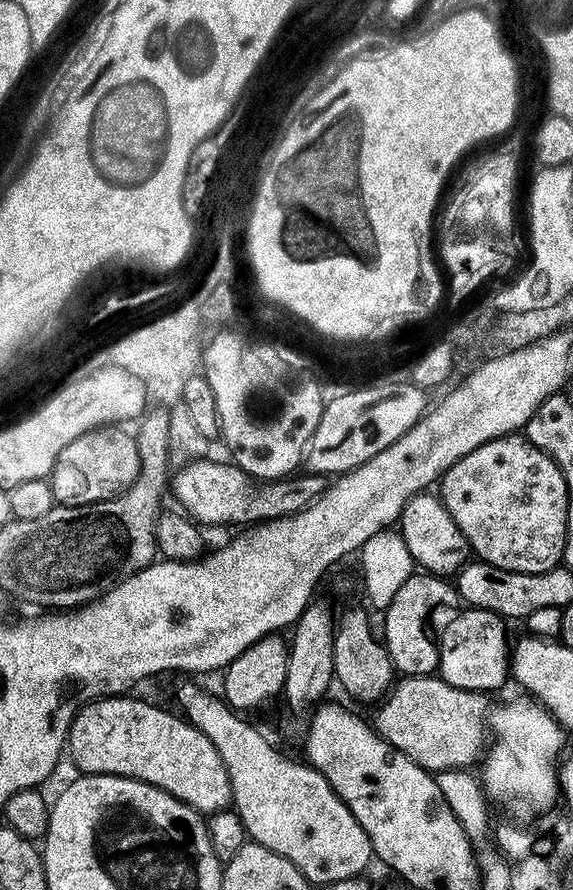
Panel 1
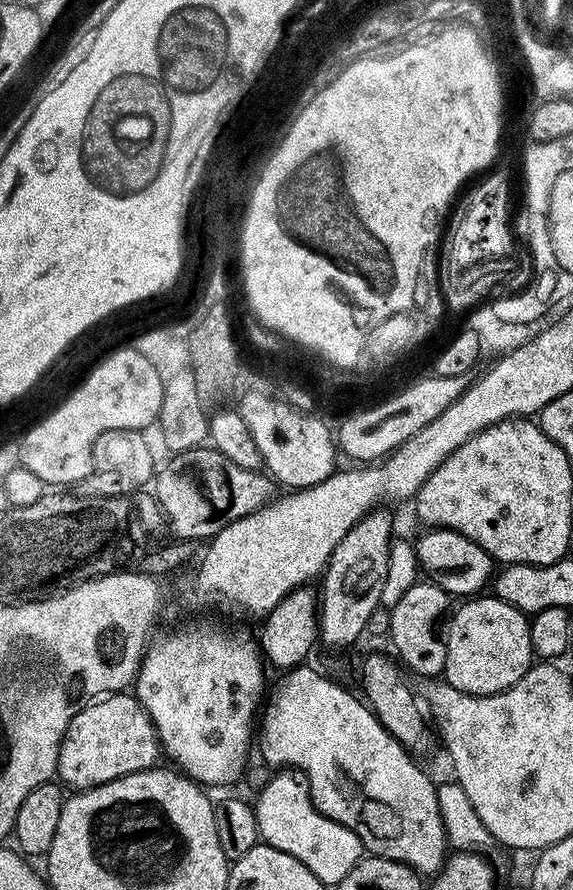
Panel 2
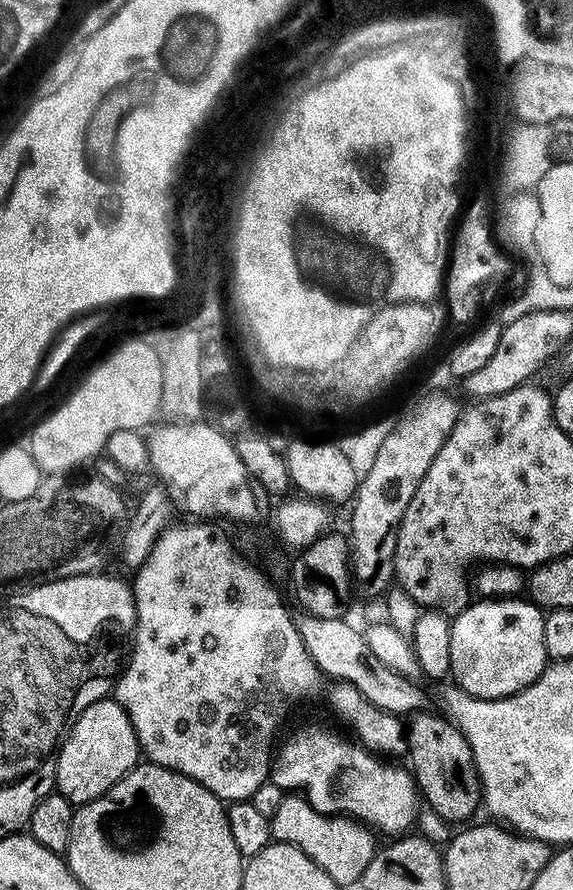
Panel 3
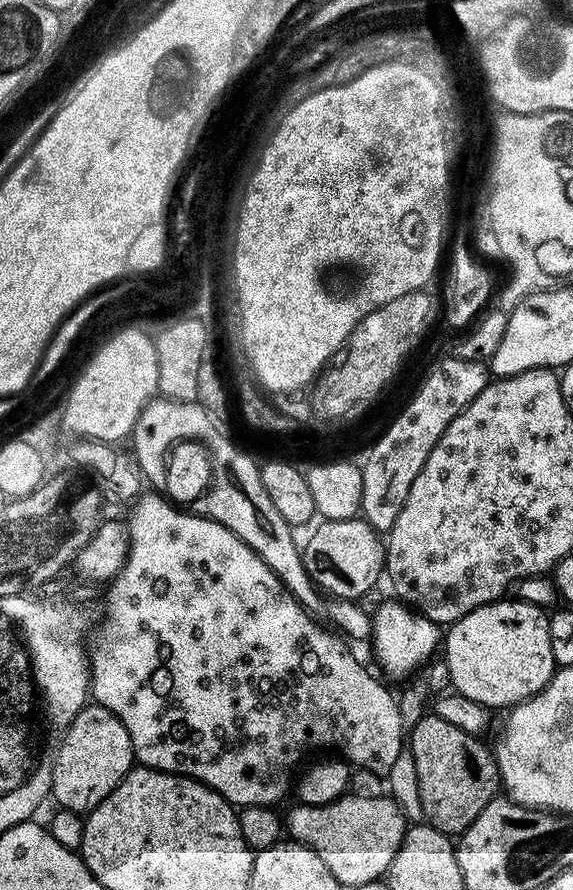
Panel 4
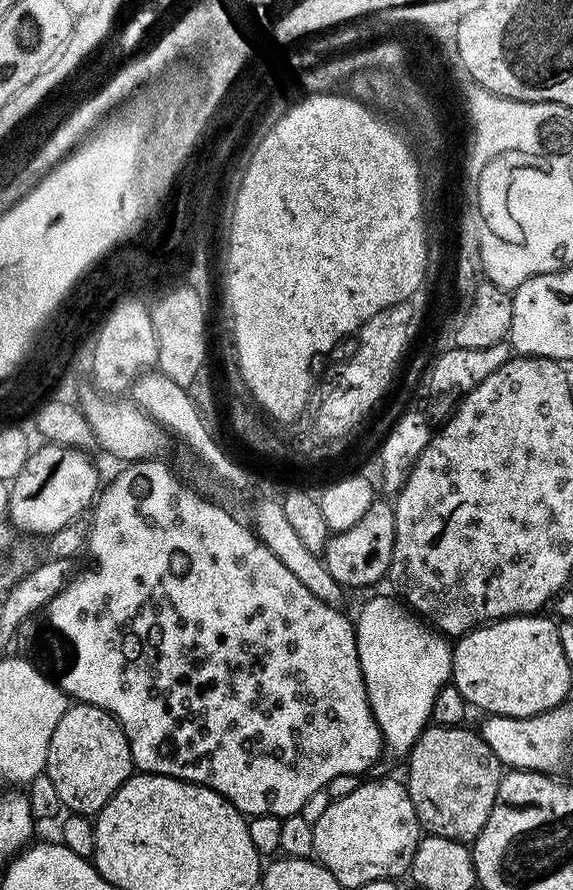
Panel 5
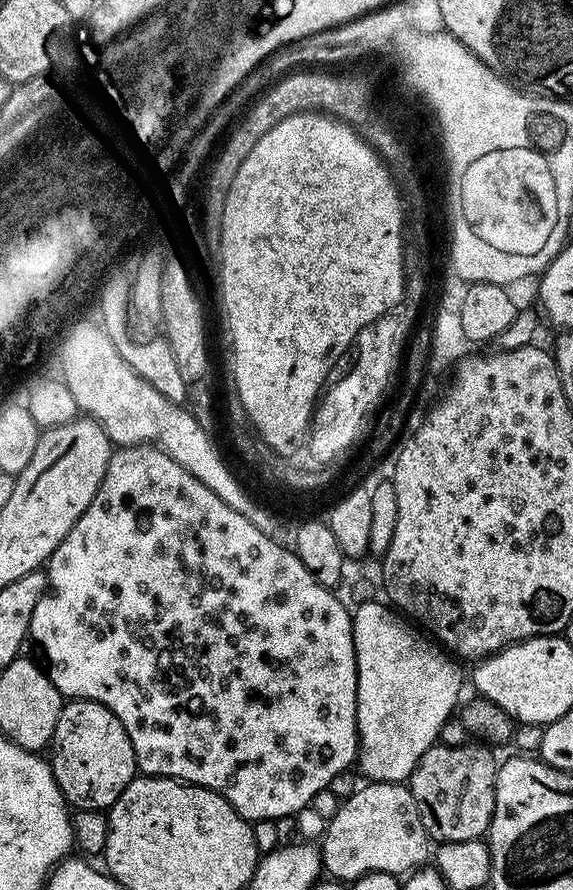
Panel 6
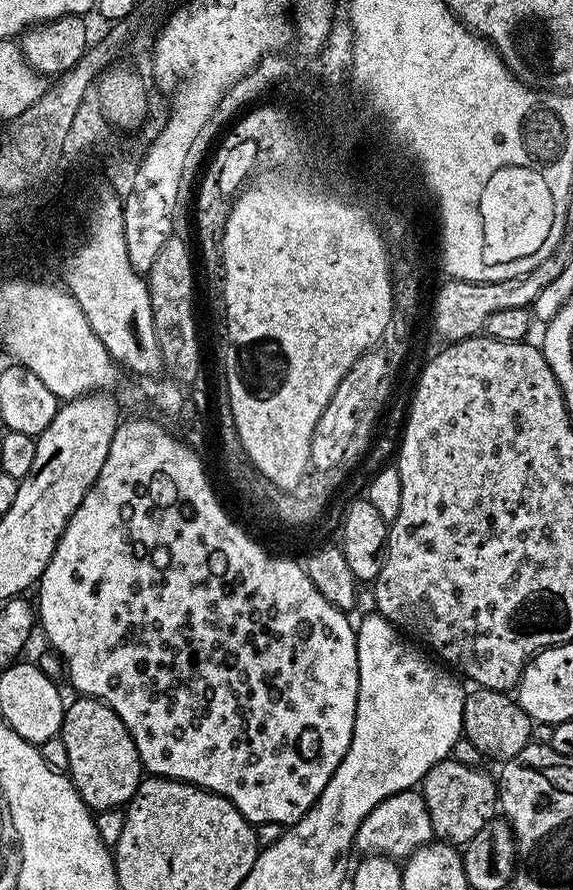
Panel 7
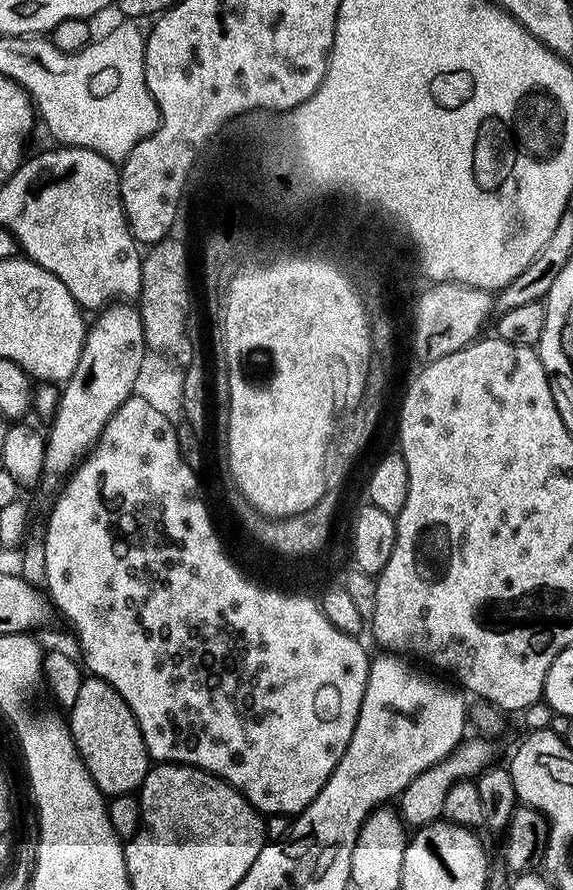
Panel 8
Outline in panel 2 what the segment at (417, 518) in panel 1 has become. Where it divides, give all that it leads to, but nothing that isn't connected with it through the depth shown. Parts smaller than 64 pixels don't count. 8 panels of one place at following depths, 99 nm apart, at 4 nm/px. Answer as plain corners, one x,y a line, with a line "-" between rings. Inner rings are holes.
433,528
424,530
420,537
414,540
416,562
419,571
432,583
447,592
449,597
472,598
483,593
489,587
494,576
494,561
492,555
482,546
478,546
470,538
453,528

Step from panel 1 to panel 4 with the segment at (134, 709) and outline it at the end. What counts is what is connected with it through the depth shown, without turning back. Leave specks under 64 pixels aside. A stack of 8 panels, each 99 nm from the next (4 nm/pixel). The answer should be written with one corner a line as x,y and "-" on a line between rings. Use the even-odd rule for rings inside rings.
89,703
60,739
52,762
51,799
56,799
63,811
87,814
123,782
124,775
133,767
132,743
126,726
110,710

